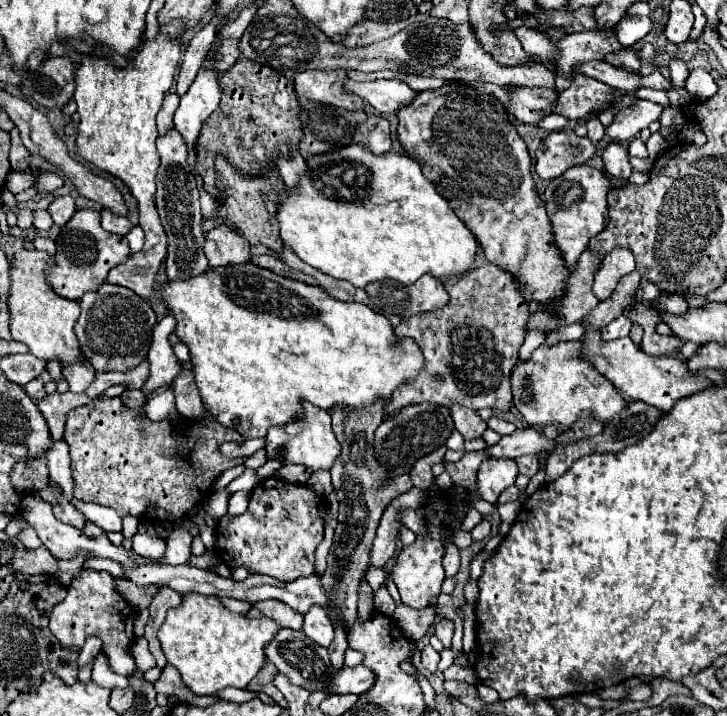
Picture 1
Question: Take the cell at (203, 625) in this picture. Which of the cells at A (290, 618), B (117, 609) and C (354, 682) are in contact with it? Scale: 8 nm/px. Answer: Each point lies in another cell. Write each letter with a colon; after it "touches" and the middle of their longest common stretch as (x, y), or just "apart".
A: touches (265, 617)
B: apart
C: touches (267, 642)

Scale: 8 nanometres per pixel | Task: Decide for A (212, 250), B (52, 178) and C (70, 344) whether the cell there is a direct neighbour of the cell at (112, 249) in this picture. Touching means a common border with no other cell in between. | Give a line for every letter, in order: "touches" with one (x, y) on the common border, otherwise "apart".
A: apart
B: apart
C: touches (52, 287)

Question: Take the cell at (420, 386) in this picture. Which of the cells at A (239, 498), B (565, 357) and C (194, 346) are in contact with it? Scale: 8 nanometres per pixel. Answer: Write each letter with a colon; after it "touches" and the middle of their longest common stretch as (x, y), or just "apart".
A: apart
B: touches (510, 383)
C: touches (421, 355)

